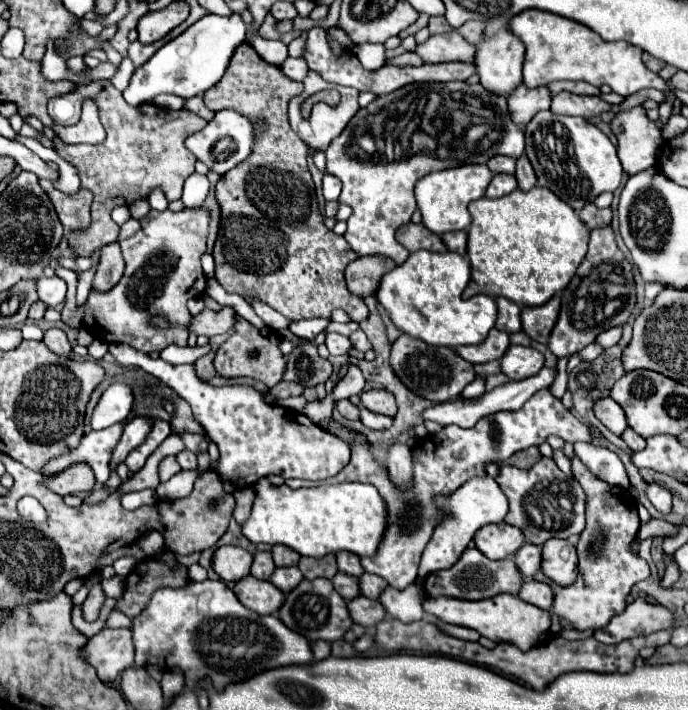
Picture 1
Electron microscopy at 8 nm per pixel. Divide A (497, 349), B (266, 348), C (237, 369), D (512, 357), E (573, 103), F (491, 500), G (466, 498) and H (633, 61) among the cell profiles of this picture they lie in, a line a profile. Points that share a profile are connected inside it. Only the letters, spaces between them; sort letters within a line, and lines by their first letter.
A
B C
D
E
F G
H

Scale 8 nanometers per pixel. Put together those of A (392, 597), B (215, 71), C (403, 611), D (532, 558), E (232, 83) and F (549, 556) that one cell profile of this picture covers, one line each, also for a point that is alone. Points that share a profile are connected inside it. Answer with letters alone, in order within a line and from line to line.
A C
B
D
E
F

